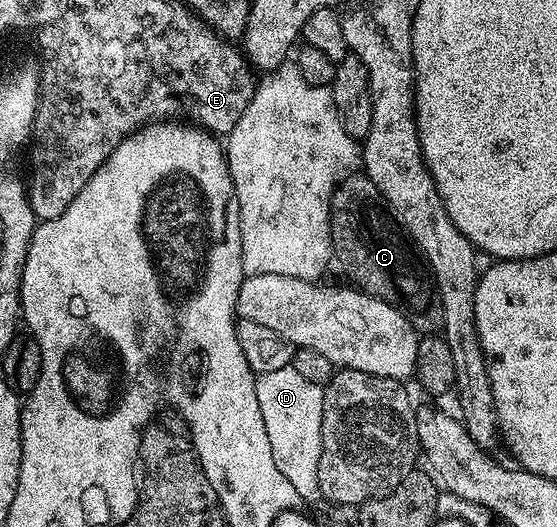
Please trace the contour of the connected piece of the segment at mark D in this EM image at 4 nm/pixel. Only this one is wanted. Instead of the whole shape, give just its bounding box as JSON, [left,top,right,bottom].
[255,367,325,504]

